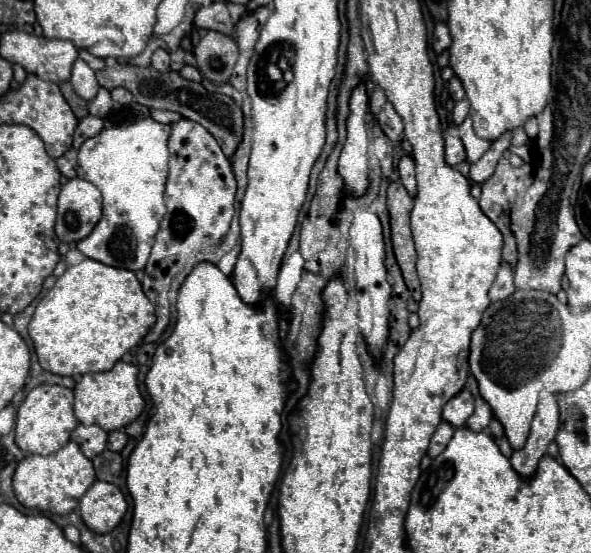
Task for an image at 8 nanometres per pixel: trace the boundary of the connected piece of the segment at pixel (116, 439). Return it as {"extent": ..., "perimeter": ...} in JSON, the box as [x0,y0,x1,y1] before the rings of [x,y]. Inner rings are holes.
{"extent":[107,430,127,452],"perimeter":[[[113,430],[113,432],[109,432],[107,448],[113,450],[113,452],[119,452],[119,450],[123,450],[125,442],[127,442],[127,434],[123,430]]]}

